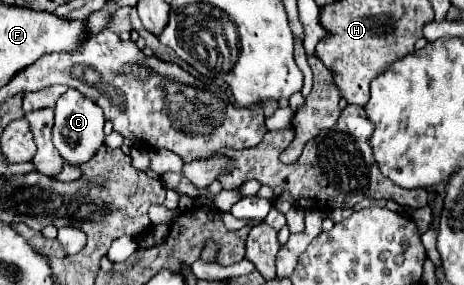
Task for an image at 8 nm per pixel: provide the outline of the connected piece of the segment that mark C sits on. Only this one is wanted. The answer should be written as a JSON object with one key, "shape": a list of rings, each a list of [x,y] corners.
{"shape":[[[68,90],[58,102],[56,102],[56,122],[52,128],[54,146],[58,148],[60,156],[68,166],[80,166],[88,162],[96,150],[104,144],[104,114],[98,104],[88,100],[76,90]]]}

